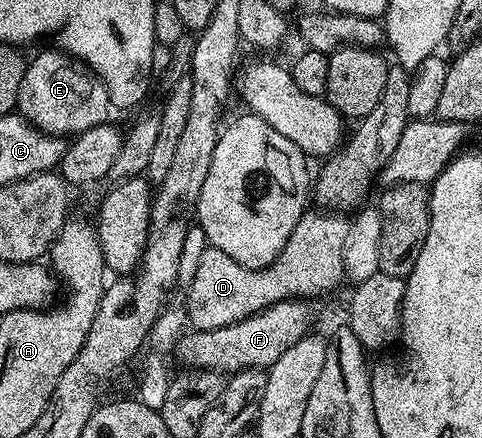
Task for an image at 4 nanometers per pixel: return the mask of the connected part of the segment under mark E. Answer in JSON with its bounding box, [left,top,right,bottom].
[17,50,112,138]

